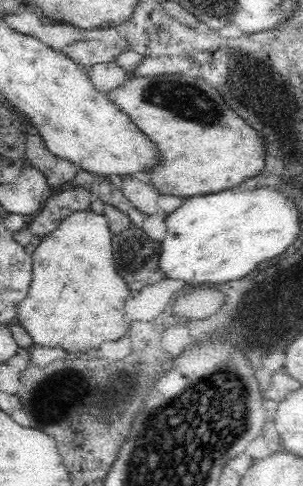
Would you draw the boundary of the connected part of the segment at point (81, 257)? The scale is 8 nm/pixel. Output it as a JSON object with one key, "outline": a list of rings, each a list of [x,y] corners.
{"outline":[[[90,209],[66,216],[53,232],[42,237],[33,252],[34,279],[26,299],[20,303],[16,317],[18,324],[31,336],[34,345],[62,348],[66,354],[74,357],[82,352],[98,351],[102,343],[129,336],[130,325],[124,313],[124,297],[128,297],[131,291],[115,268],[112,237],[106,216]]]}

